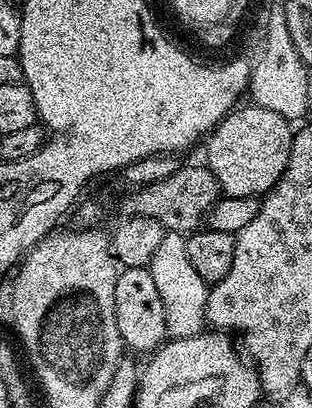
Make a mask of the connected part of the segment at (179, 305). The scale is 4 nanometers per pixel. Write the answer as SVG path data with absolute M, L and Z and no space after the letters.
M169 231L162 237L158 250L148 262L147 269L158 285L158 297L162 297L162 309L166 309L168 335L174 339L194 337L205 330L208 318L208 292L210 285L198 277L194 264L186 253L186 238L179 231Z

